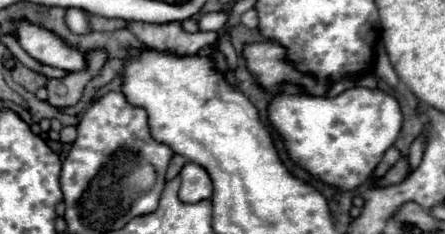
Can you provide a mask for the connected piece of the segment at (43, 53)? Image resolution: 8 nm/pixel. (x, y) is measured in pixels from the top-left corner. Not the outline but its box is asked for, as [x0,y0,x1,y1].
[17,22,85,72]

